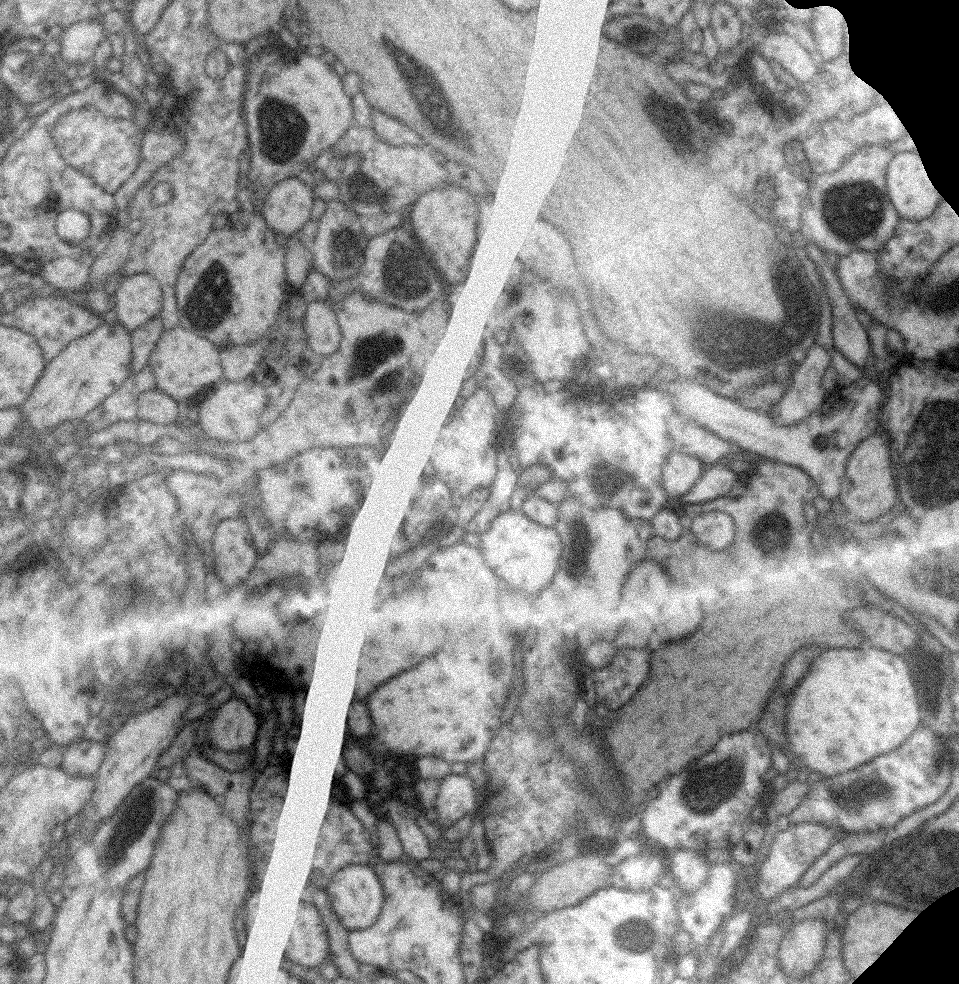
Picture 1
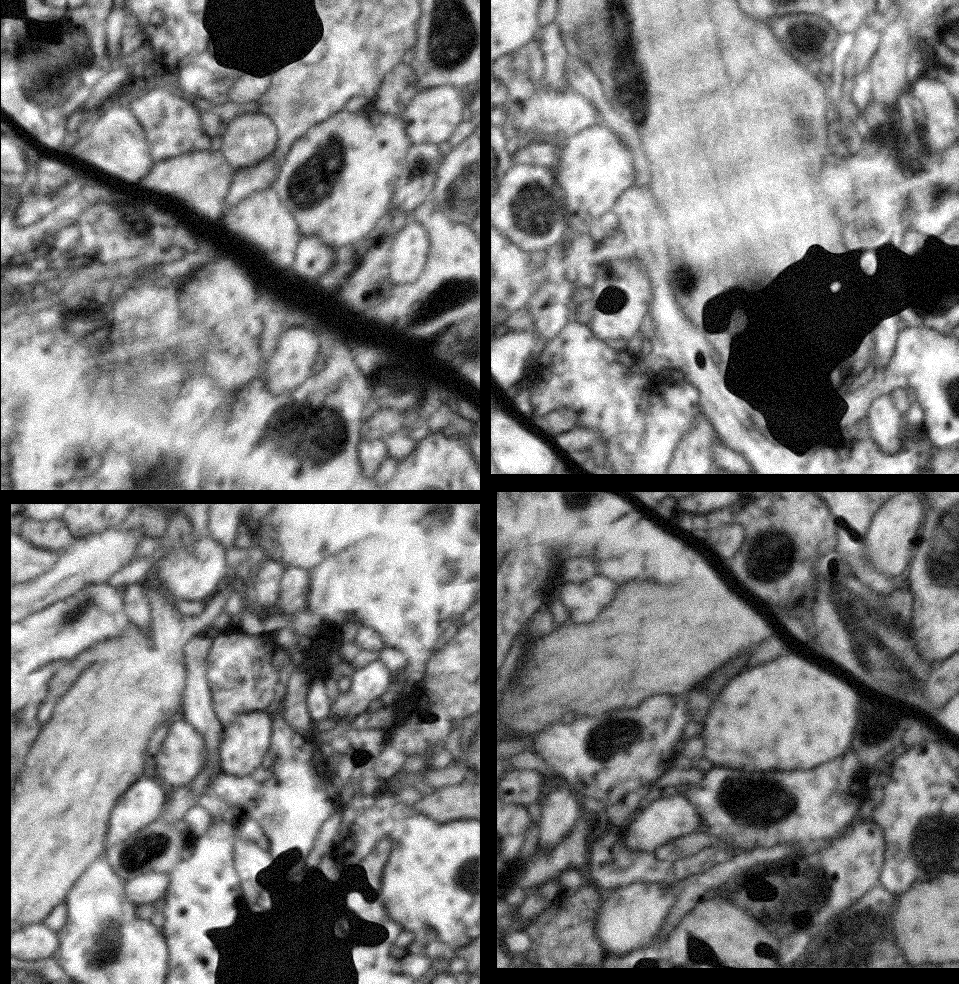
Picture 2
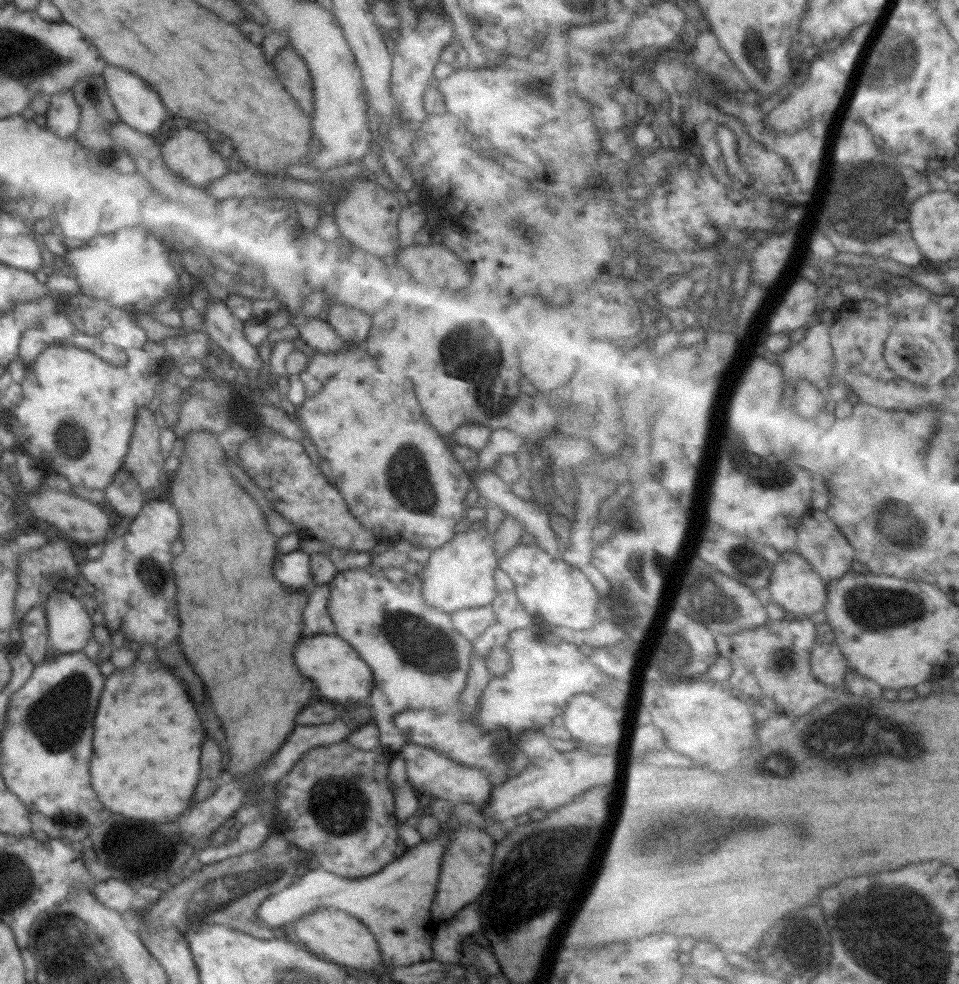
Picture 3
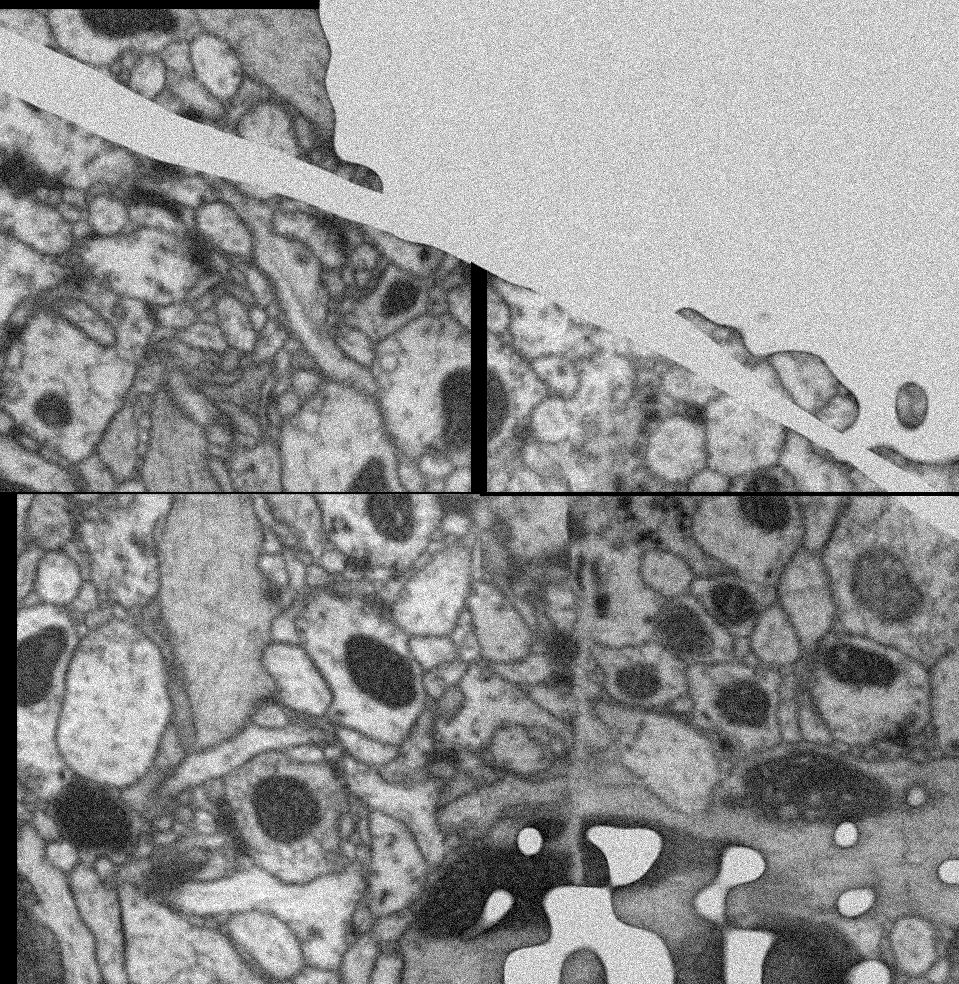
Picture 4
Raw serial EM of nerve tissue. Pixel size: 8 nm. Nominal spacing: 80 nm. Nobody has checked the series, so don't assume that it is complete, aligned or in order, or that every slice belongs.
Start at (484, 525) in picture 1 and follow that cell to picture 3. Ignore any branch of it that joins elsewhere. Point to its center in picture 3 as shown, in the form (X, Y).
(509, 614)

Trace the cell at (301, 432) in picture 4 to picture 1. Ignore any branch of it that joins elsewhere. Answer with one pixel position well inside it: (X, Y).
(449, 705)

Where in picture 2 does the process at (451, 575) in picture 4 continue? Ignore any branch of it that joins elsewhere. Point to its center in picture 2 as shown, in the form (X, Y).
(518, 444)

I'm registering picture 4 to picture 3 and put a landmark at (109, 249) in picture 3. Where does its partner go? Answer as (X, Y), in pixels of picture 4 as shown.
(137, 243)

